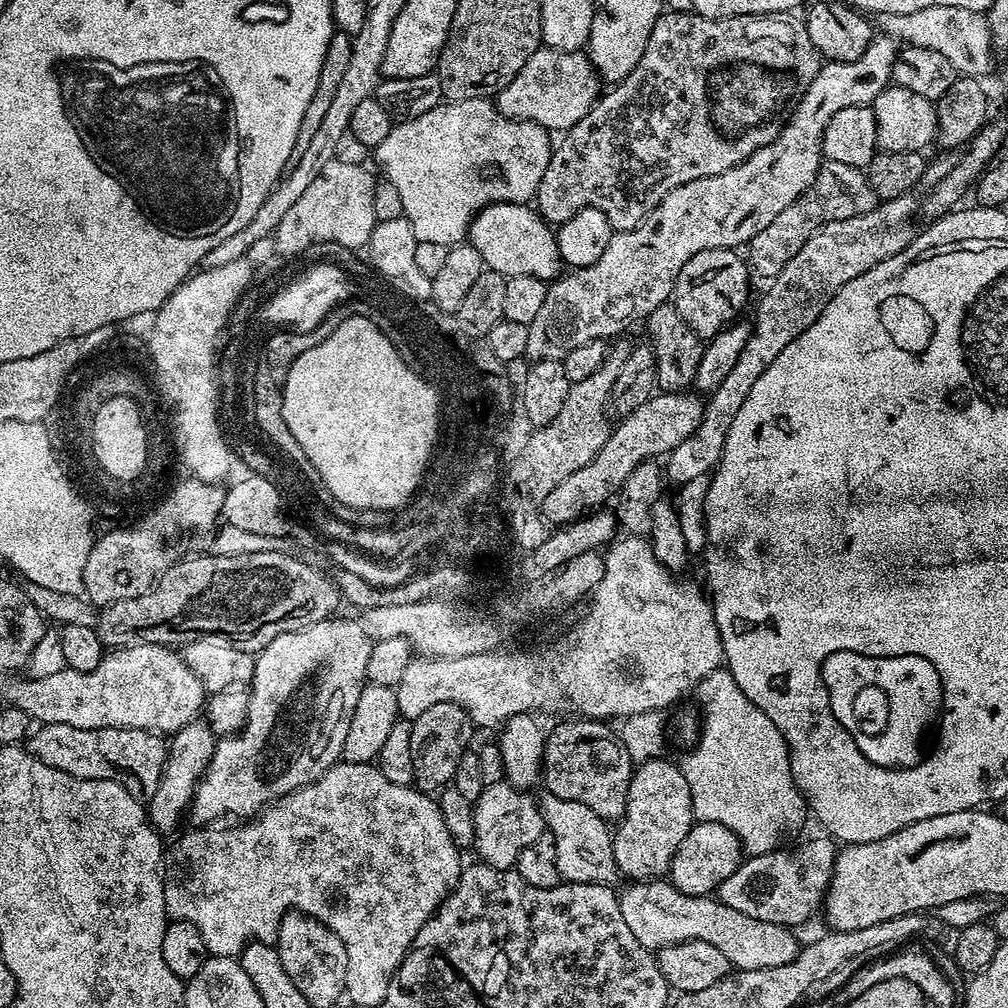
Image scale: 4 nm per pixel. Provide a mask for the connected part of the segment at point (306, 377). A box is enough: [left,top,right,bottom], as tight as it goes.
[282,315,436,510]

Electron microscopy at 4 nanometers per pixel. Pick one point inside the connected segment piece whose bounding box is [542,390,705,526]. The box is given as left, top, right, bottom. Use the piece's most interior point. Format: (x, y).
(663, 422)

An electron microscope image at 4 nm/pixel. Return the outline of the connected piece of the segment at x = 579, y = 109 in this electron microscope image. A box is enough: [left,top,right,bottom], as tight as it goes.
[494,46,602,134]

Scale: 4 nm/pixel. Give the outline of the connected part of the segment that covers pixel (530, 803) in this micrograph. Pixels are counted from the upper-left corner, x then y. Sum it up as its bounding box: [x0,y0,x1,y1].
[474,782,545,869]

